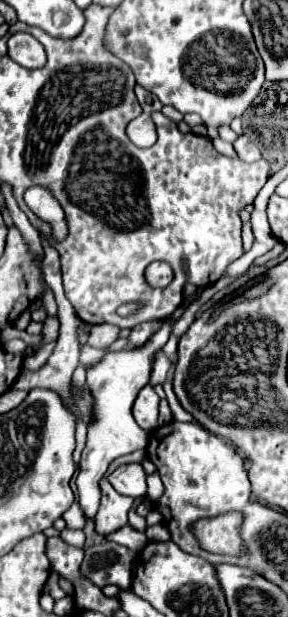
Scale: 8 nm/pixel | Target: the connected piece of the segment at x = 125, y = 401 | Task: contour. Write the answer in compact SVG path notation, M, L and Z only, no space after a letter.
M165 322L159 332L155 332L143 346L127 348L121 352L107 352L105 358L87 370L87 386L95 398L93 408L93 424L87 430L87 446L81 456L79 464L79 476L77 476L77 488L79 488L79 504L87 520L95 520L95 514L99 510L99 480L107 472L109 464L125 454L131 454L135 450L143 450L147 446L147 434L137 426L131 414L131 406L139 394L139 390L149 384L153 360L157 352L165 346L171 334L171 322Z

